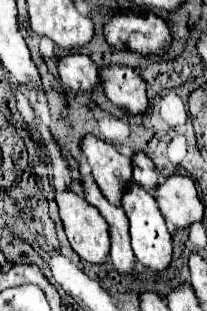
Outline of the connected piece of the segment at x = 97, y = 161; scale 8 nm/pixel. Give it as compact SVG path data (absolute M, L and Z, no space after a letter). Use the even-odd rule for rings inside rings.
M87 133L81 139L81 151L91 165L91 173L101 193L109 203L119 205L125 181L131 181L131 159L119 153L113 143L107 143L93 133Z

